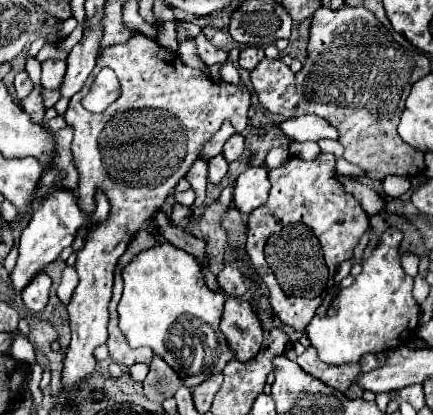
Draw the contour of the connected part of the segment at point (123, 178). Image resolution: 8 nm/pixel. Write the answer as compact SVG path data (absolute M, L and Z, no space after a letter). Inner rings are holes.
M143 34L131 36L125 44L101 50L97 66L83 88L71 98L63 116L67 126L73 128L71 150L79 170L79 208L91 216L95 210L97 190L101 190L111 204L107 220L89 228L83 248L77 252L75 270L81 280L71 304L67 306L73 338L61 374L65 392L71 392L95 370L93 350L107 342L107 306L111 300L113 270L129 240L163 206L177 182L199 158L201 144L209 140L225 120L233 124L235 132L245 130L249 106L251 90L223 80L215 82L201 70L183 64L177 52L159 46ZM105 66L113 68L117 74L121 82L121 96L105 112L93 114L81 106L81 98L89 92L93 78ZM105 128L107 134L103 134Z

